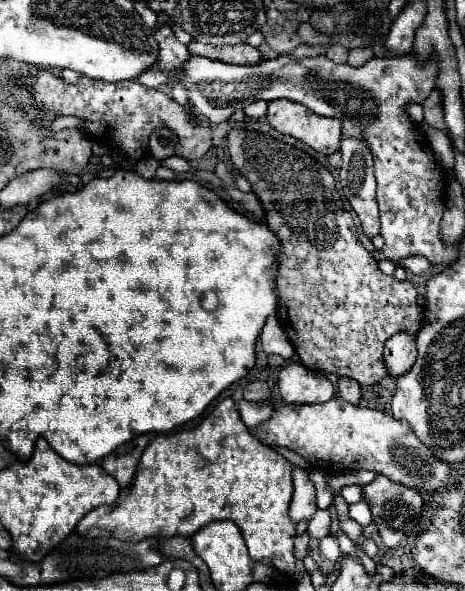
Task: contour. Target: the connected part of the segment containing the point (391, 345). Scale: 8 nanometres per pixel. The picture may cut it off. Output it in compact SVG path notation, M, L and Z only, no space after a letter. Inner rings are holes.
M399 332L387 340L385 346L385 362L389 368L389 374L399 376L409 370L409 366L417 358L417 344L415 336L409 332Z

